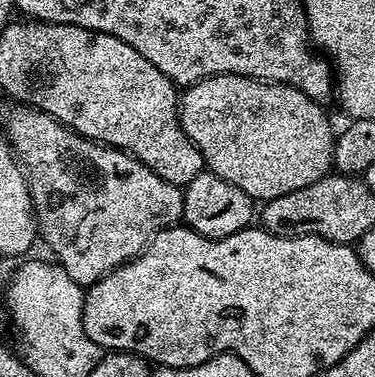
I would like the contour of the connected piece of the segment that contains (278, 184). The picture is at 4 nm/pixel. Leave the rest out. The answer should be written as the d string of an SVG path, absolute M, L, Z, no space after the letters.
M212 75L206 79L200 79L198 83L188 84L179 95L181 128L199 149L206 168L212 171L214 175L223 177L223 181L231 181L231 185L235 185L235 189L243 189L243 193L250 195L254 201L268 201L275 197L283 197L283 193L295 193L295 189L303 189L330 174L333 167L335 127L333 131L333 127L329 124L329 119L325 116L325 111L321 107L324 106L318 100L307 97L307 93L303 93L294 87L288 87L285 83L265 83L262 79L252 79L242 75Z

